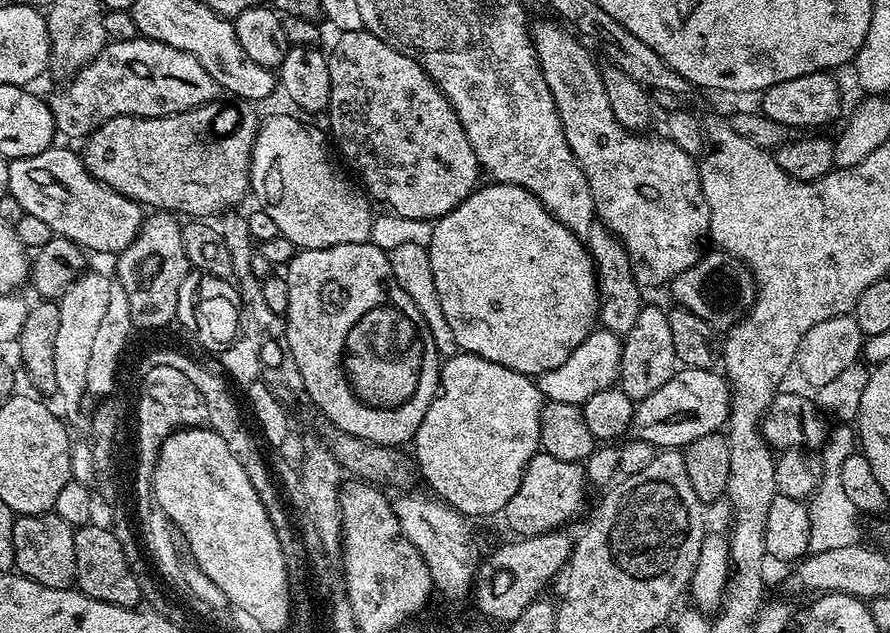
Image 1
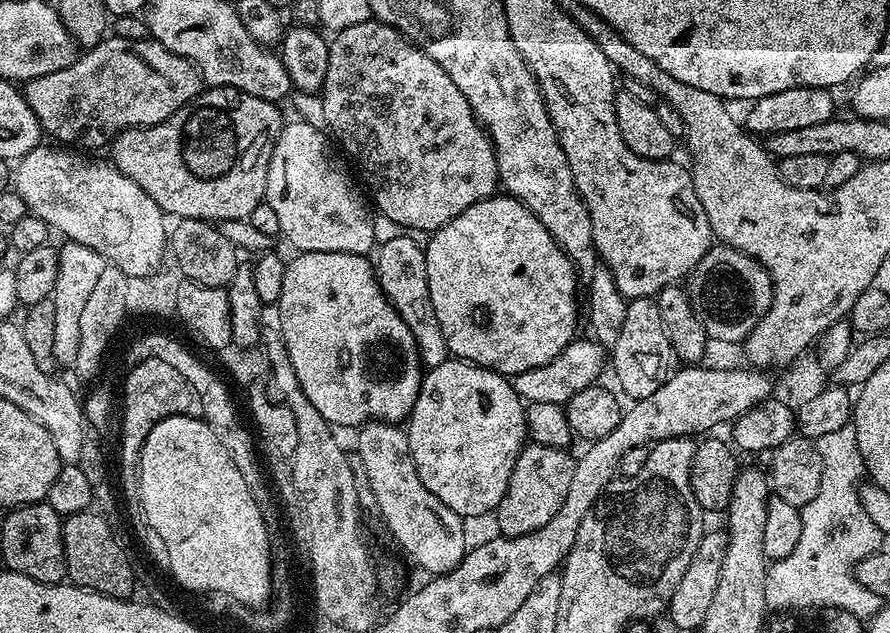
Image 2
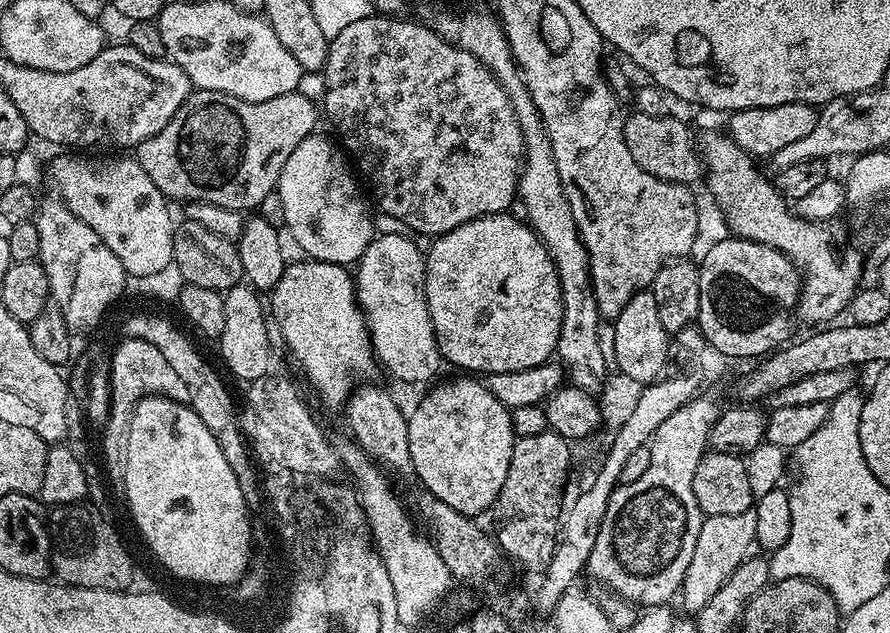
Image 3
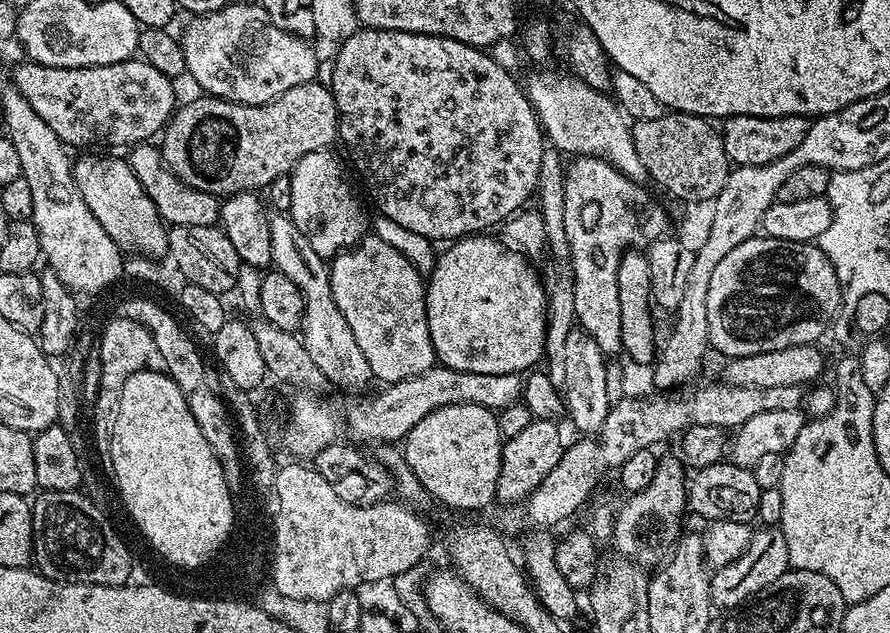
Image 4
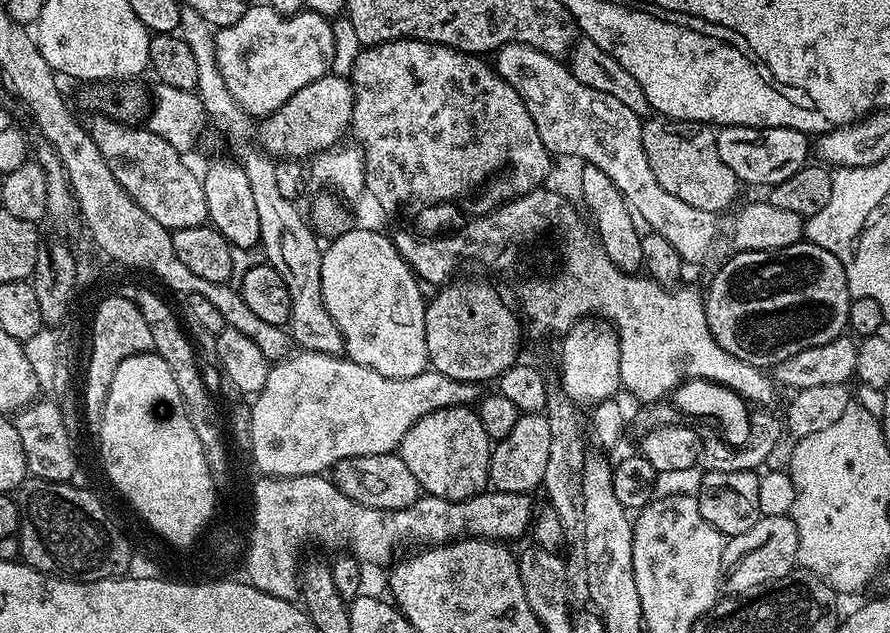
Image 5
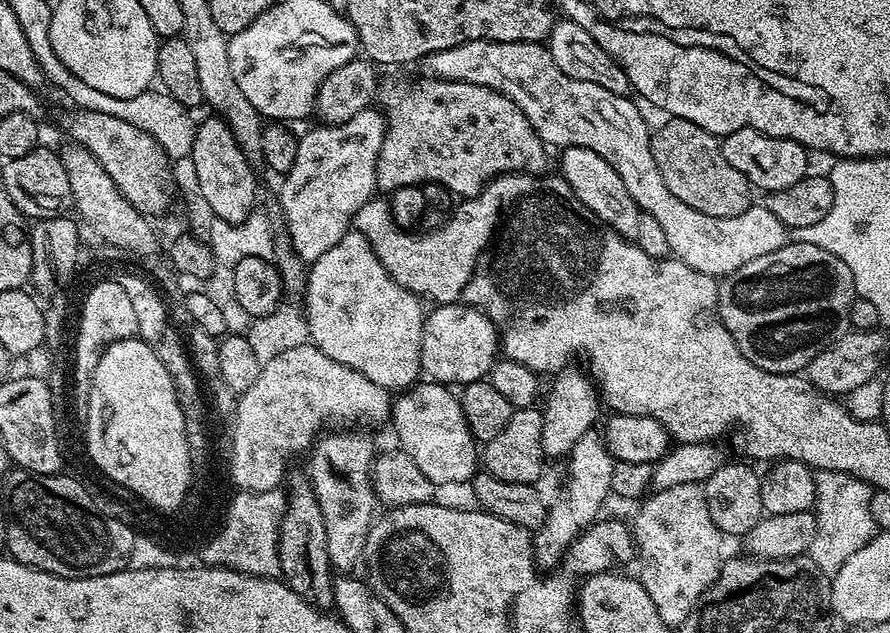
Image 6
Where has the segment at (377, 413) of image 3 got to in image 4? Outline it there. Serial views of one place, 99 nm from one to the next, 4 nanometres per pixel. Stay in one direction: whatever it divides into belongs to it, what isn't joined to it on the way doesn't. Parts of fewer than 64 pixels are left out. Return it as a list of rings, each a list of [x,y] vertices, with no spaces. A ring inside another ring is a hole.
[[[287,214],[269,215],[268,225],[270,226],[270,250],[272,251],[272,264],[275,271],[286,274],[286,278],[290,278],[290,282],[294,282],[294,286],[300,292],[301,298],[304,299],[304,310],[300,313],[300,327],[298,335],[304,344],[307,353],[310,354],[318,369],[326,376],[332,386],[337,388],[345,388],[348,392],[356,392],[352,394],[360,394],[368,383],[373,383],[374,377],[370,370],[370,362],[366,362],[366,354],[362,354],[358,342],[354,338],[354,334],[350,334],[350,326],[346,326],[346,318],[342,318],[342,310],[338,310],[338,306],[332,300],[332,287],[330,286],[330,268],[326,263],[325,257],[318,254],[318,250],[314,250],[314,246],[310,246],[310,242],[306,242],[306,238],[302,234],[302,230],[298,230],[298,226],[294,226],[291,216]]]

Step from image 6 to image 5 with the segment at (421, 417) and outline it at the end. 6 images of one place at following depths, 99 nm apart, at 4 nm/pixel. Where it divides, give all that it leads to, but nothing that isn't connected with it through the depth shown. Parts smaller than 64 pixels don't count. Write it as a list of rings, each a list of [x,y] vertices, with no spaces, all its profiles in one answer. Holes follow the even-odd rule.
[[[471,407],[443,408],[426,414],[402,438],[398,453],[414,474],[421,489],[429,496],[447,500],[465,500],[477,496],[489,487],[488,467],[493,441],[489,440],[482,422],[478,422]]]

